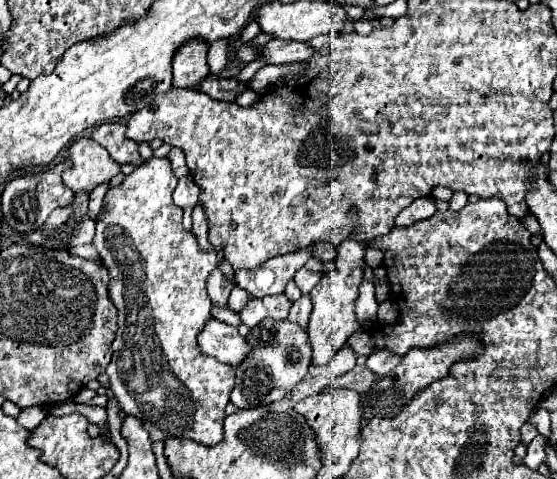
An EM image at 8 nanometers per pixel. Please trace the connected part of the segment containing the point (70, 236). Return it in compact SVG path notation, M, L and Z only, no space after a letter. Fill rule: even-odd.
M74 196L74 202L68 208L58 208L48 218L44 228L30 232L24 240L44 246L66 250L70 246L90 244L94 238L94 220L88 220L88 196Z

